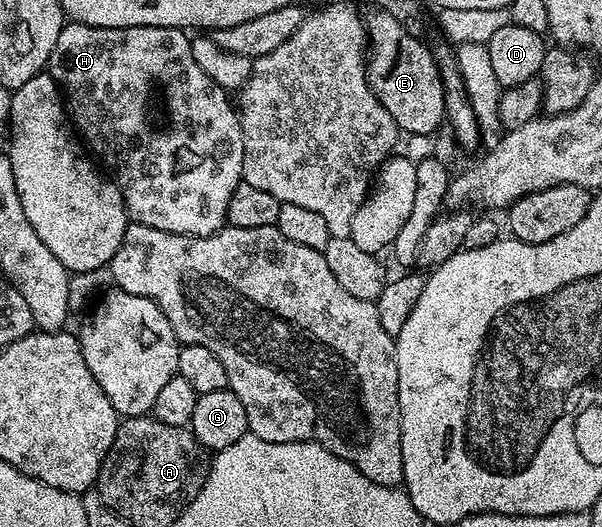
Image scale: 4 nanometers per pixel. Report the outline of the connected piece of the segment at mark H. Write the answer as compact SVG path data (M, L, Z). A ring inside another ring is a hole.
M68 21L63 27L61 36L57 36L57 44L53 44L53 52L51 53L51 60L49 63L49 73L52 80L57 83L63 95L64 103L69 111L69 117L78 133L81 135L82 141L89 147L92 155L100 154L103 157L103 162L112 170L113 181L119 187L123 194L123 203L127 206L127 213L131 222L140 222L149 228L157 228L165 232L173 232L174 234L188 234L194 238L204 238L210 234L217 233L218 230L224 229L227 220L227 209L229 208L229 200L233 197L233 188L237 188L240 182L243 181L243 157L245 156L245 144L243 143L243 133L241 132L241 124L239 123L239 116L236 107L227 99L228 91L223 89L217 83L210 79L209 76L201 70L196 60L193 60L193 48L191 47L192 39L186 37L184 31L177 26L126 26L125 28L101 28L100 26L86 26L80 22Z

